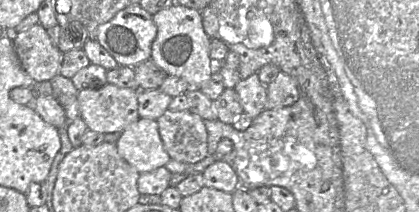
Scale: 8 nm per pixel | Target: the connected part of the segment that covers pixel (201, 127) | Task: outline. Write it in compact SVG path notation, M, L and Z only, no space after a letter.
M168 109L157 120L163 146L170 158L196 164L208 153L208 134L204 120L192 111Z

